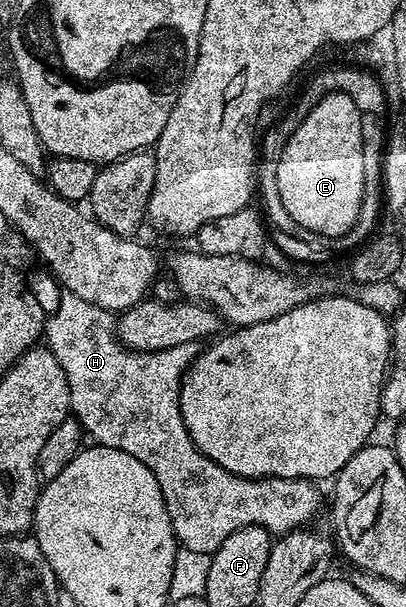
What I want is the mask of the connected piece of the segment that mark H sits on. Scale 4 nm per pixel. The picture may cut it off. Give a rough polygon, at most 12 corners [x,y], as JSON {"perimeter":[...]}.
{"perimeter":[[70,292],[43,340],[72,415],[155,474],[180,547],[284,534],[314,481],[252,480],[195,446],[181,380],[200,343],[135,352]]}

